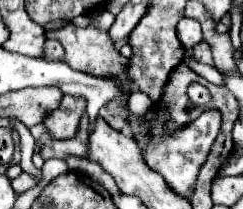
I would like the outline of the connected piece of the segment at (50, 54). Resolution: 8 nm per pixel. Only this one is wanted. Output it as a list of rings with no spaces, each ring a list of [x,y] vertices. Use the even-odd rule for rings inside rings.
[[[49,39],[49,41],[45,43],[45,51],[43,51],[41,59],[47,59],[47,61],[63,59],[63,47],[61,47],[61,43],[55,41],[55,39]]]

